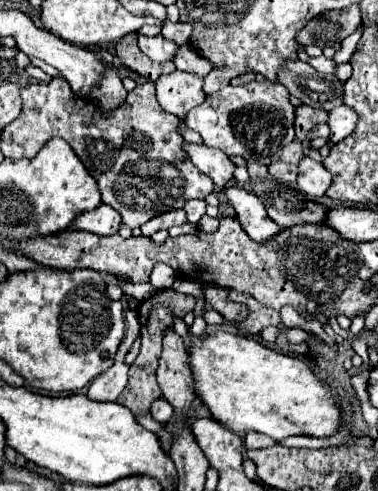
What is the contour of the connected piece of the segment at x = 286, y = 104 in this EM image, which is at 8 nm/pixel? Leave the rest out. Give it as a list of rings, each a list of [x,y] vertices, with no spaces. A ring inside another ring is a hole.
[[[248,82],[244,86],[226,86],[218,92],[206,96],[206,100],[194,106],[184,124],[198,132],[204,138],[204,144],[210,148],[218,148],[228,156],[242,156],[246,160],[258,160],[260,164],[272,164],[280,160],[280,152],[294,140],[294,106],[290,104],[290,92],[284,90],[282,84],[272,82]],[[252,120],[262,120],[262,126],[254,138],[248,138],[244,126]]]

